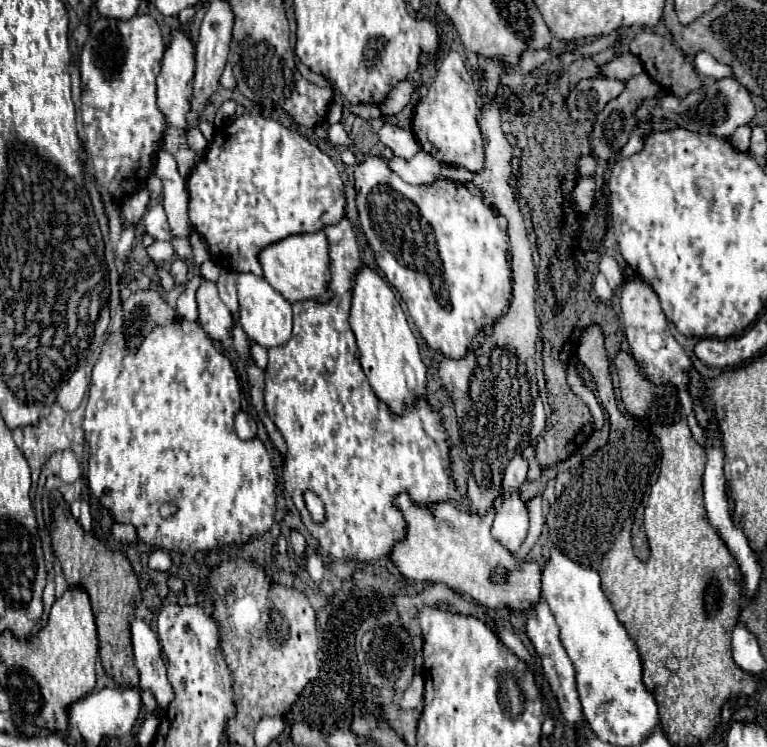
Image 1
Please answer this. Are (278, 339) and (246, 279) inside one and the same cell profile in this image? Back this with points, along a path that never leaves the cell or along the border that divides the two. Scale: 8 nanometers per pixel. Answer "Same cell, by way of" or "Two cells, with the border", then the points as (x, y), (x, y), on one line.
Same cell, by way of (279, 338), (276, 319), (269, 312)

